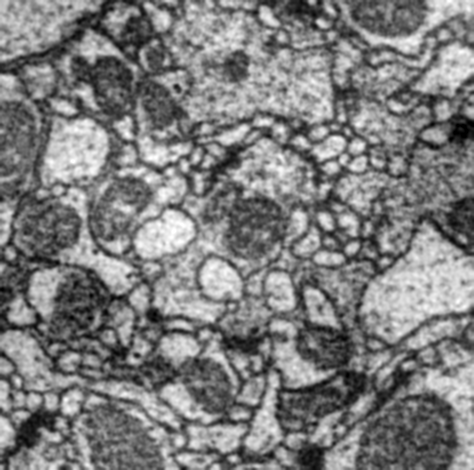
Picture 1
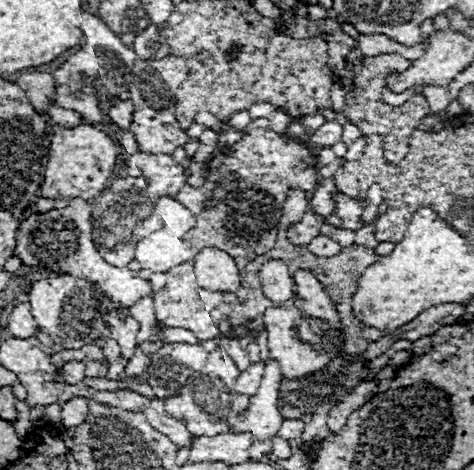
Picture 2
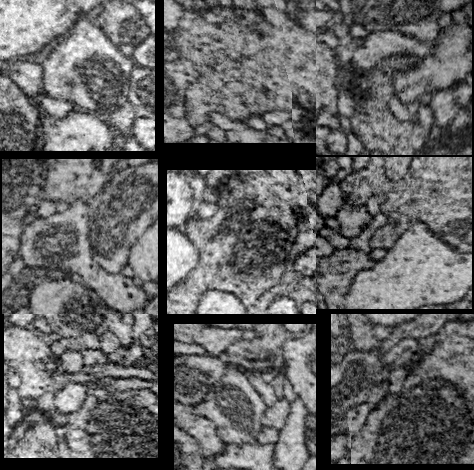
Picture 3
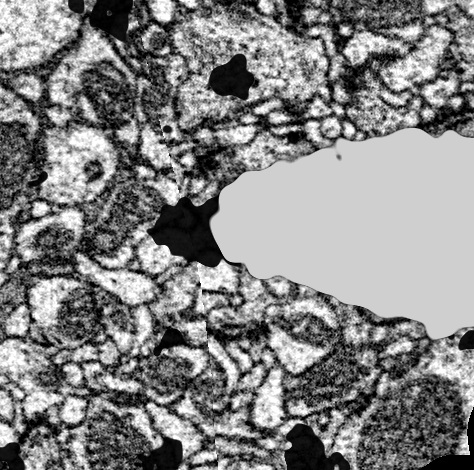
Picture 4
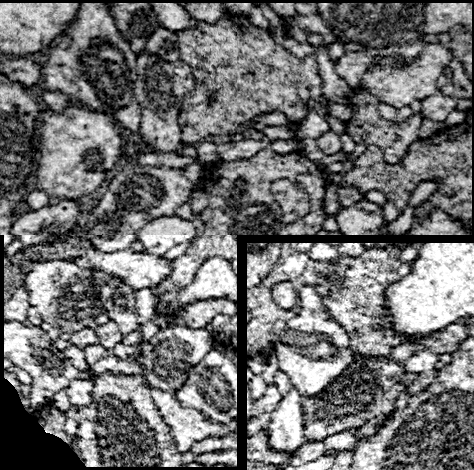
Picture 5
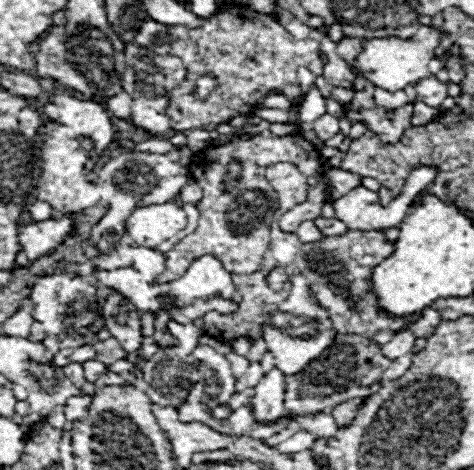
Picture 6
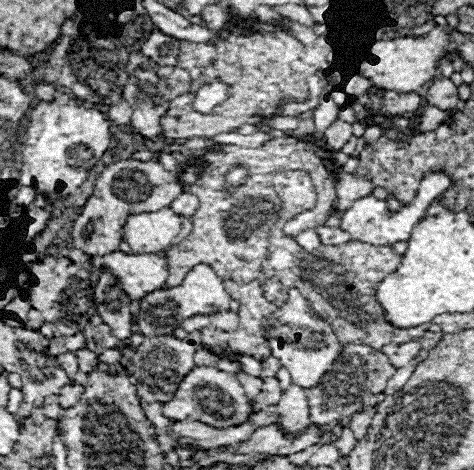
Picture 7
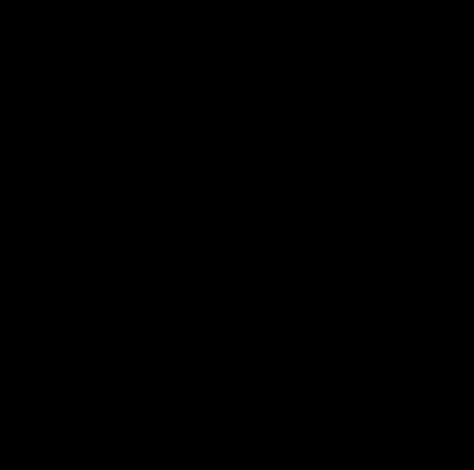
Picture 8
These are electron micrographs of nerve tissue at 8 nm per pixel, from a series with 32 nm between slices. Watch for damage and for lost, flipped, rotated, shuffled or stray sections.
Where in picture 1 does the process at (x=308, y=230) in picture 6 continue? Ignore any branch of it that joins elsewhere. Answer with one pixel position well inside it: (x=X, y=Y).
(x=332, y=259)

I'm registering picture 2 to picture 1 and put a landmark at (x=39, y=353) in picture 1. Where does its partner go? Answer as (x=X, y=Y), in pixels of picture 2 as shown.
(x=43, y=364)

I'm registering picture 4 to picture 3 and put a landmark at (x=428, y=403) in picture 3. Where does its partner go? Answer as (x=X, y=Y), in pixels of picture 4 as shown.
(x=416, y=404)

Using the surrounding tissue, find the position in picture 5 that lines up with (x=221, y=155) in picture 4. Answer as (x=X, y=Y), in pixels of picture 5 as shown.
(x=224, y=170)

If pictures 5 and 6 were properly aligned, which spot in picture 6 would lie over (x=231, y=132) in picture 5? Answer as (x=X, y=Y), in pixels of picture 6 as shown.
(x=224, y=117)

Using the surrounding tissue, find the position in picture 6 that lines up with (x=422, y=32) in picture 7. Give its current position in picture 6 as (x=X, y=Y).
(x=408, y=32)

